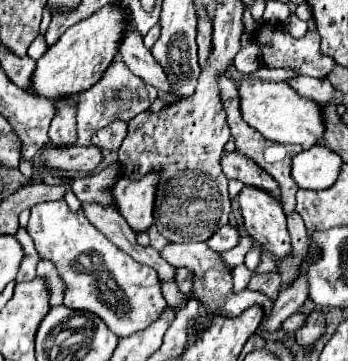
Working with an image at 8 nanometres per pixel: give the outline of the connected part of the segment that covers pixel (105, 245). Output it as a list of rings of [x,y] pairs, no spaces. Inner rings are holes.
[[[64,200],[36,204],[26,230],[32,236],[38,254],[58,264],[66,284],[64,306],[94,312],[118,338],[144,330],[168,306],[156,270],[138,264],[132,256],[116,248],[88,222],[88,218],[84,218],[82,210],[68,210]]]

